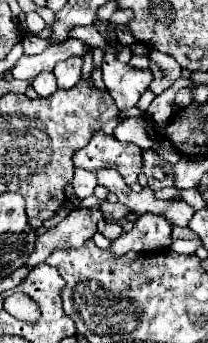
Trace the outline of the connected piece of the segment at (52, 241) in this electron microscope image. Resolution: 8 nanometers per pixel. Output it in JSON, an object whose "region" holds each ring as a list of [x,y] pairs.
{"region":[[[78,208],[68,214],[58,226],[50,228],[38,236],[36,252],[28,260],[28,268],[42,264],[56,248],[76,248],[82,246],[96,234],[96,224],[102,220],[102,210],[96,208]]]}

